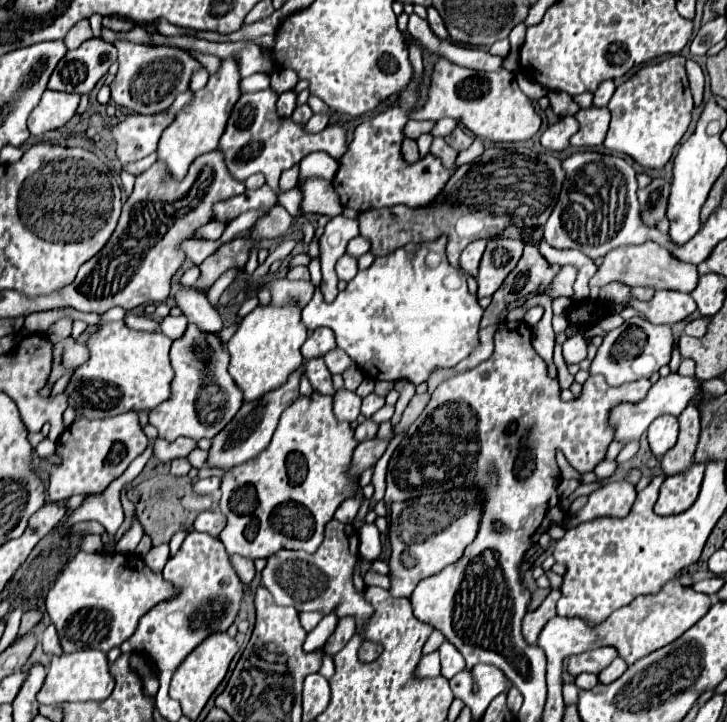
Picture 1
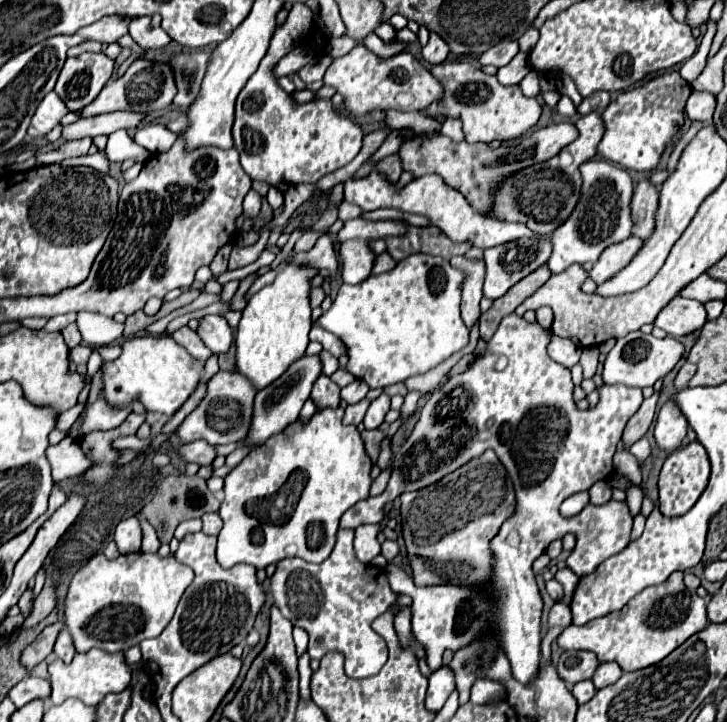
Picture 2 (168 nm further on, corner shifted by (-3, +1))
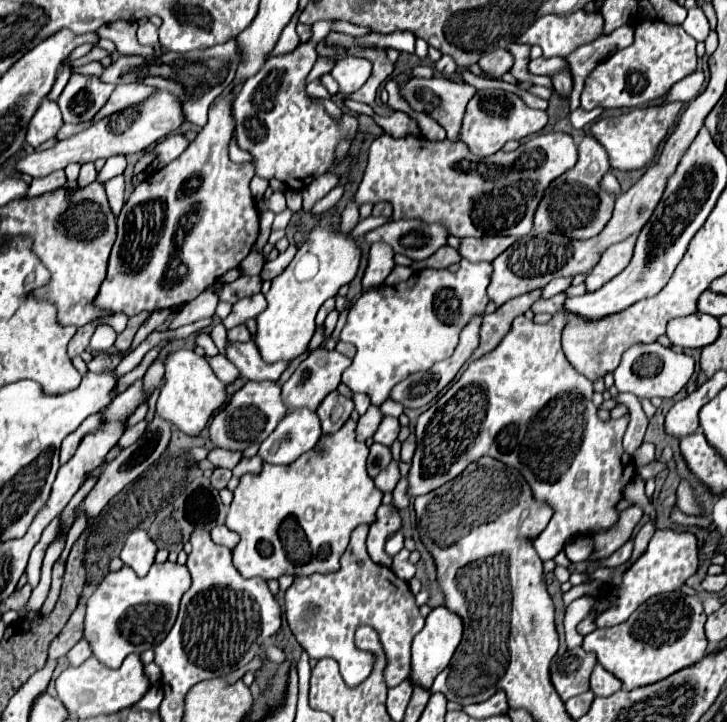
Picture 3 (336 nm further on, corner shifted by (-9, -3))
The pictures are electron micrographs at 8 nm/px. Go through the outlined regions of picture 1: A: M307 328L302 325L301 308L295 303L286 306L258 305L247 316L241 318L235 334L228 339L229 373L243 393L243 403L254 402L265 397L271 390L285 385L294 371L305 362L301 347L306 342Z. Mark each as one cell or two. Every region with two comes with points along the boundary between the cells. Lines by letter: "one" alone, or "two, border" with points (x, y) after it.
A: one

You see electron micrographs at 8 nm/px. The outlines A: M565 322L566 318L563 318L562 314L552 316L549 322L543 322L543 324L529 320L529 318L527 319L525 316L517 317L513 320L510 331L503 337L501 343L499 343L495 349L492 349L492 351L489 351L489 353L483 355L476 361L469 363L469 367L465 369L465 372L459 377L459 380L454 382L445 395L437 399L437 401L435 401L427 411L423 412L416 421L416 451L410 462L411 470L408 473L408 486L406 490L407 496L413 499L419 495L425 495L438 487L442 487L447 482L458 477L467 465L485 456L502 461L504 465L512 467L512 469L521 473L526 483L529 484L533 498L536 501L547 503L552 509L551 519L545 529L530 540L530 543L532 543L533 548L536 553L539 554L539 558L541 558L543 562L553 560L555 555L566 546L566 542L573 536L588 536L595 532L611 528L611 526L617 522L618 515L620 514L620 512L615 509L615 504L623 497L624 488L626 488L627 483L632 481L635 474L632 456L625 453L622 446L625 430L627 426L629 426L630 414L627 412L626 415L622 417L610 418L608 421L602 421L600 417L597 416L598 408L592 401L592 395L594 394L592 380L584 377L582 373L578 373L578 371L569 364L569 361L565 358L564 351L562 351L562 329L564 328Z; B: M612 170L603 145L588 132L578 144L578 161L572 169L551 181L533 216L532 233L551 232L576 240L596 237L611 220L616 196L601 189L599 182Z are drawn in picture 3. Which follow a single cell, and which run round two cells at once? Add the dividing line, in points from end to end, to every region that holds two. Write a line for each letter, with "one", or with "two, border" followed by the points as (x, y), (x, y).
A: one
B: one

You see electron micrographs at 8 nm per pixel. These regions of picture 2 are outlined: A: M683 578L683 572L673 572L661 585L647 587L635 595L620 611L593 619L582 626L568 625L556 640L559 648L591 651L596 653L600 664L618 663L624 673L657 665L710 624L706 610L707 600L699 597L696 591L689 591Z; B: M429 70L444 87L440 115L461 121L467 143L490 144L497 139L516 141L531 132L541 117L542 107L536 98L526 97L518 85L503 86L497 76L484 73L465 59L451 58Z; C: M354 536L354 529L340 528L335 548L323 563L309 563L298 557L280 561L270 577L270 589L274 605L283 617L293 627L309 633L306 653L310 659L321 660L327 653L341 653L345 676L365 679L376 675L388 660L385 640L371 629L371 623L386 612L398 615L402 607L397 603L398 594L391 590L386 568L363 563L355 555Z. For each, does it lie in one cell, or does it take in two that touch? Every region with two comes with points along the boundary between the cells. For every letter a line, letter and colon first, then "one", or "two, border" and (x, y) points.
A: one
B: one
C: one

